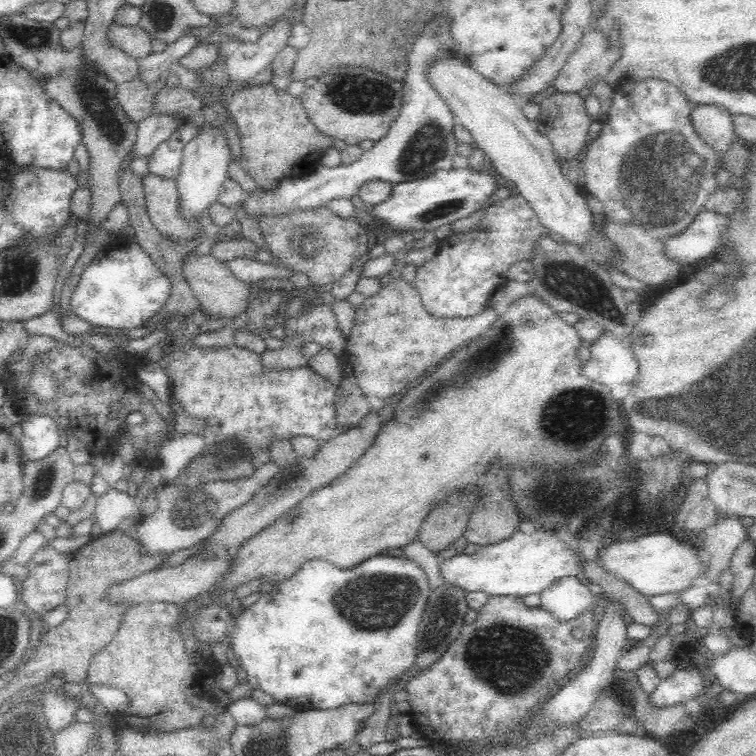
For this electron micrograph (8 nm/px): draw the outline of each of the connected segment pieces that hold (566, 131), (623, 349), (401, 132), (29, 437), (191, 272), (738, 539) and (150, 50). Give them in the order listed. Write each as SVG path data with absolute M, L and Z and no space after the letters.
M557 90L538 102L540 112L538 112L536 119L533 120L534 129L542 137L548 139L552 152L559 160L580 158L583 153L587 130L592 126L592 116L588 113L586 100L586 92L563 92L562 90Z
M610 332L596 338L590 347L590 359L585 372L590 379L608 386L630 386L640 374L640 361L632 356L633 350Z
M432 18L426 32L418 38L411 53L411 68L404 78L406 82L405 106L398 116L398 121L392 126L386 138L376 142L362 158L351 163L328 168L319 162L311 168L311 173L296 179L282 182L278 191L270 191L269 196L248 194L245 200L246 210L251 214L260 212L284 212L292 207L314 208L325 206L328 200L334 198L350 198L359 195L360 188L373 180L385 180L399 183L416 180L432 174L435 170L452 167L452 156L456 153L457 141L454 139L454 117L449 109L438 99L434 90L426 83L422 75L424 61L434 53L454 52L451 40L447 38L446 29L437 19Z
M32 415L21 422L21 446L32 461L44 460L60 447L57 423L48 416Z
M212 255L208 256L188 256L186 264L184 264L184 276L190 283L196 300L198 300L201 308L210 313L215 318L236 318L242 317L250 304L254 302L258 294L273 293L275 287L271 287L268 291L266 287L262 288L261 282L246 282L234 276L228 268L222 266Z
M719 513L704 528L708 552L713 556L713 566L708 577L716 582L721 570L728 569L734 550L745 540L748 527L742 517L734 513Z
M140 25L122 28L110 26L109 32L112 46L123 50L128 57L142 60L155 53L150 35Z

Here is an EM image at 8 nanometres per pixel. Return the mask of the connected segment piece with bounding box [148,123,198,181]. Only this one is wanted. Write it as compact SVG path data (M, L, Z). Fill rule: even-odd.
M186 123L166 142L162 142L150 155L149 173L162 180L176 181L182 170L183 148L197 128Z

